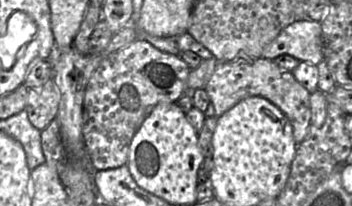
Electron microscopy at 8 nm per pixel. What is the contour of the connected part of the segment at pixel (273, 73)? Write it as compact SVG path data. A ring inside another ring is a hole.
M257 58L241 61L219 61L205 86L218 118L243 99L251 96L264 97L276 105L292 125L295 142L300 144L311 125L310 94L292 75L281 69L273 60Z

